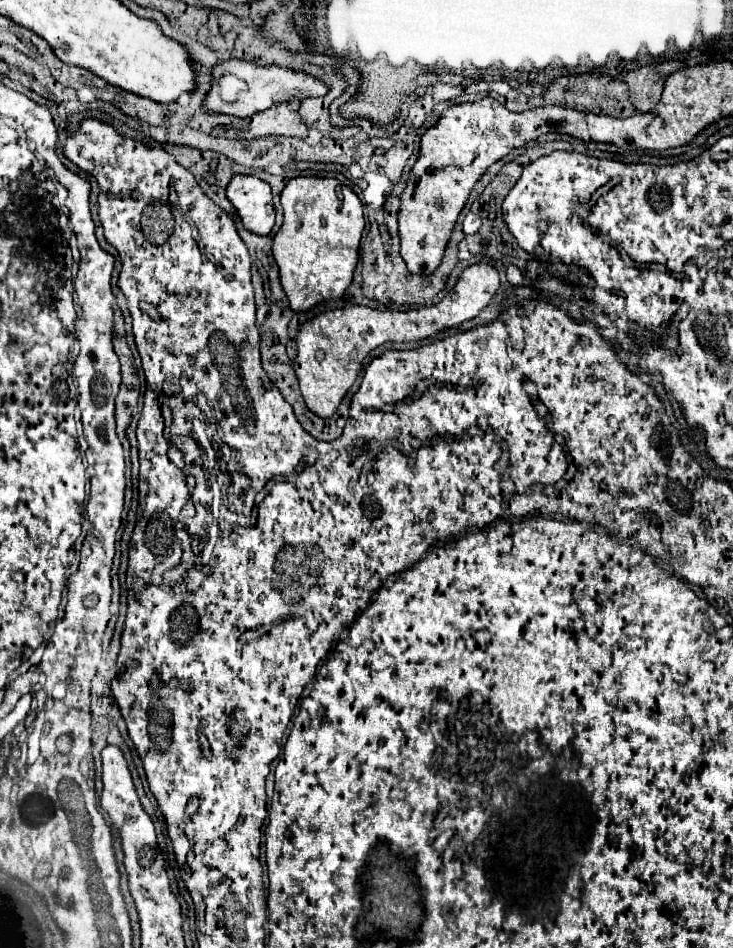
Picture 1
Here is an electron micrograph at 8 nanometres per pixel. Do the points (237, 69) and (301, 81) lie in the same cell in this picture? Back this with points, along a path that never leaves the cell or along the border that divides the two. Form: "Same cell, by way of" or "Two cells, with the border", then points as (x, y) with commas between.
Same cell, by way of (269, 75)

